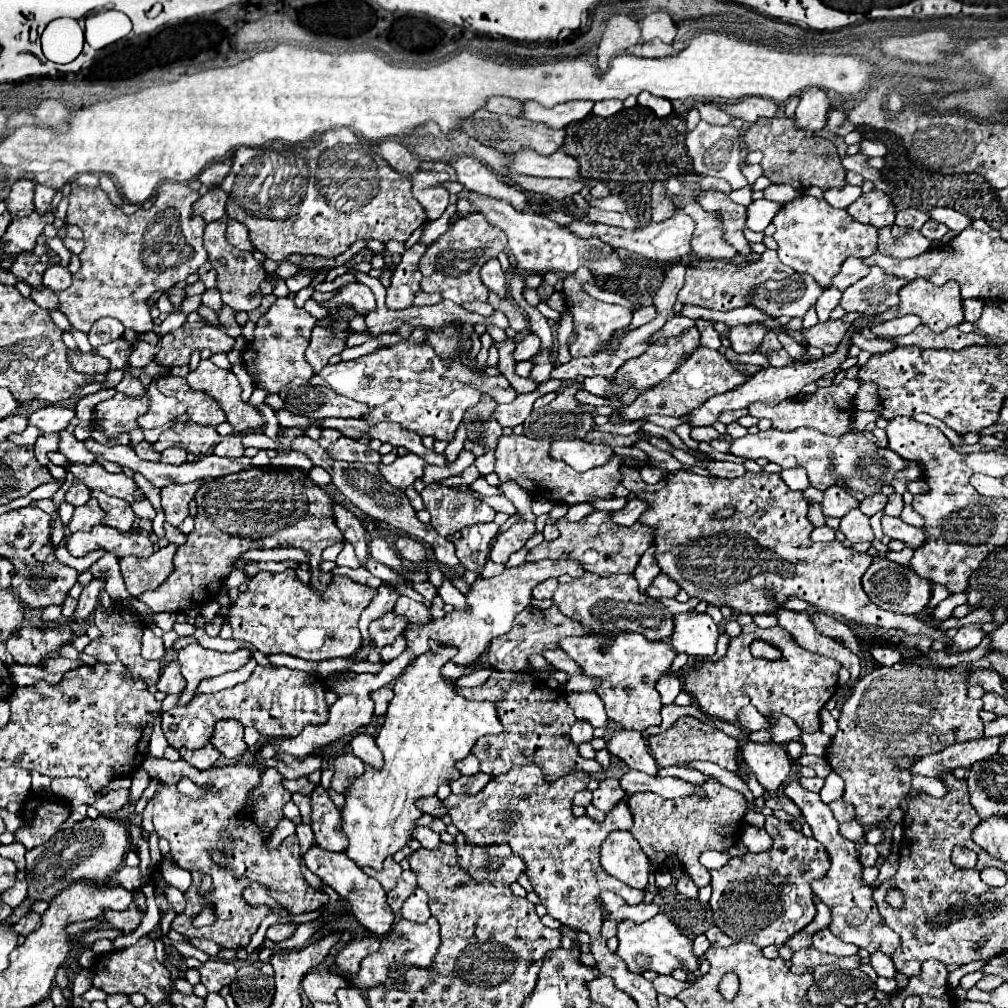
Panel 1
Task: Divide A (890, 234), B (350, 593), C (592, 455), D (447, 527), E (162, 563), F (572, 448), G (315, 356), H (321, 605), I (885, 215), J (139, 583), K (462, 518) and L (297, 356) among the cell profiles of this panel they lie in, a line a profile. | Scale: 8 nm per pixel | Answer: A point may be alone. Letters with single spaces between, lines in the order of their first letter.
A
B H
C F
D K
E J
G
I
L

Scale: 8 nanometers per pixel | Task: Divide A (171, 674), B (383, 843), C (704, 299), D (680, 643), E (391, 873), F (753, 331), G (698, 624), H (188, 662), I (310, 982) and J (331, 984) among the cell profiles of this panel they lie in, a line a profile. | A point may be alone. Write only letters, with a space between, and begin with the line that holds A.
A
B
C
D G
E
F
H
I J

